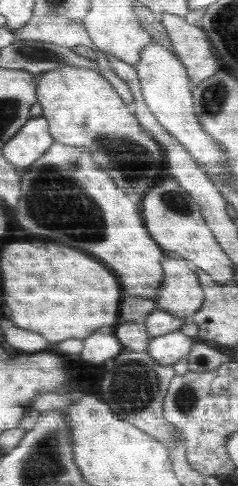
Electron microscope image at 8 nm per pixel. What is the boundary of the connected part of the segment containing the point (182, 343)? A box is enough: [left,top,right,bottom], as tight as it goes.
[148,330,196,365]

